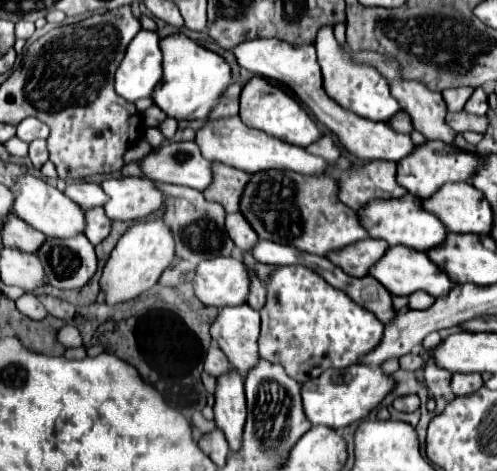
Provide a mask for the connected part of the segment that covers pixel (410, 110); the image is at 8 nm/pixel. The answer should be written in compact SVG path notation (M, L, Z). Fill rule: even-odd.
M362 51L362 53L350 53L354 57L354 61L358 63L368 63L368 65L374 65L388 81L390 81L390 87L392 87L392 93L396 97L396 101L400 103L402 111L406 111L412 119L412 127L416 131L420 131L422 135L426 135L426 139L438 139L438 141L444 141L444 143L454 143L456 139L456 133L452 131L452 127L446 123L446 103L442 99L440 93L436 91L430 91L426 89L424 83L420 81L402 81L400 79L400 67L394 59L386 57L386 55L378 55L378 53L372 53L372 51Z

